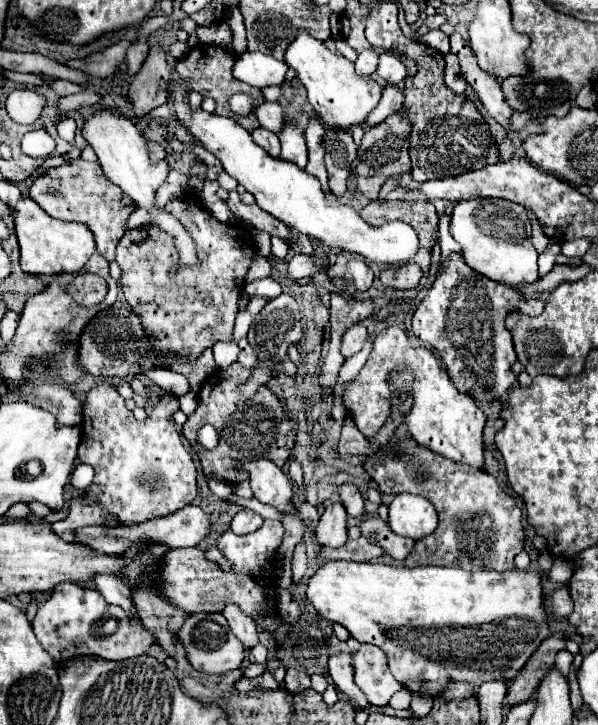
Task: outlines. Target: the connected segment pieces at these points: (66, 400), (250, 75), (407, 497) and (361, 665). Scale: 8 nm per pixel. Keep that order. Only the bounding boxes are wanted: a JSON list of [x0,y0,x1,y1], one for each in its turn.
[[24,384,82,426],[232,52,286,88],[388,492,438,540],[350,644,404,706]]

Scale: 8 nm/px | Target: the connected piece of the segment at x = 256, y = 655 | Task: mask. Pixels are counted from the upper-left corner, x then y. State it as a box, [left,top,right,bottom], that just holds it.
[248,644,268,664]

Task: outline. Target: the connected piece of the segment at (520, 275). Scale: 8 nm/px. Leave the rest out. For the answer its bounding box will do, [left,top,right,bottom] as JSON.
[450,200,538,286]

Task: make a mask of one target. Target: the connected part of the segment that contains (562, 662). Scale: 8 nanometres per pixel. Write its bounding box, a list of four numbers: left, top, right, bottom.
[556,650,572,674]

